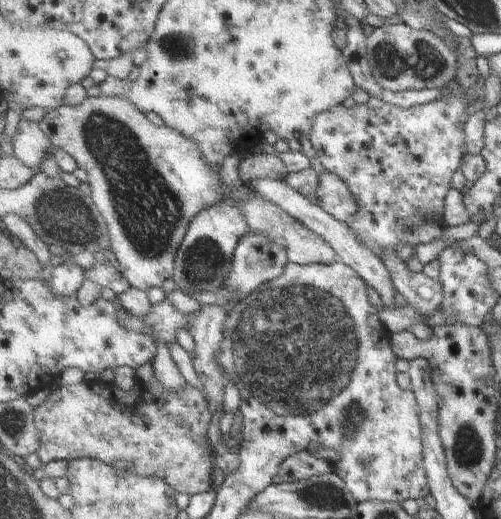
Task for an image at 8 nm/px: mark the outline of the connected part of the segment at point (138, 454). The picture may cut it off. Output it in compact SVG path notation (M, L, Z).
M153 360L147 362L152 368L149 384L136 378L136 383L127 392L141 392L141 418L135 416L131 410L121 408L119 402L109 394L109 390L95 390L95 382L79 382L58 386L53 389L51 396L35 407L35 424L41 435L41 446L36 454L42 466L53 461L91 458L101 460L115 470L130 472L142 477L159 477L167 481L178 493L195 494L212 490L212 467L215 465L212 440L207 435L209 422L213 419L209 404L204 396L189 383L179 390L167 390L155 377Z

